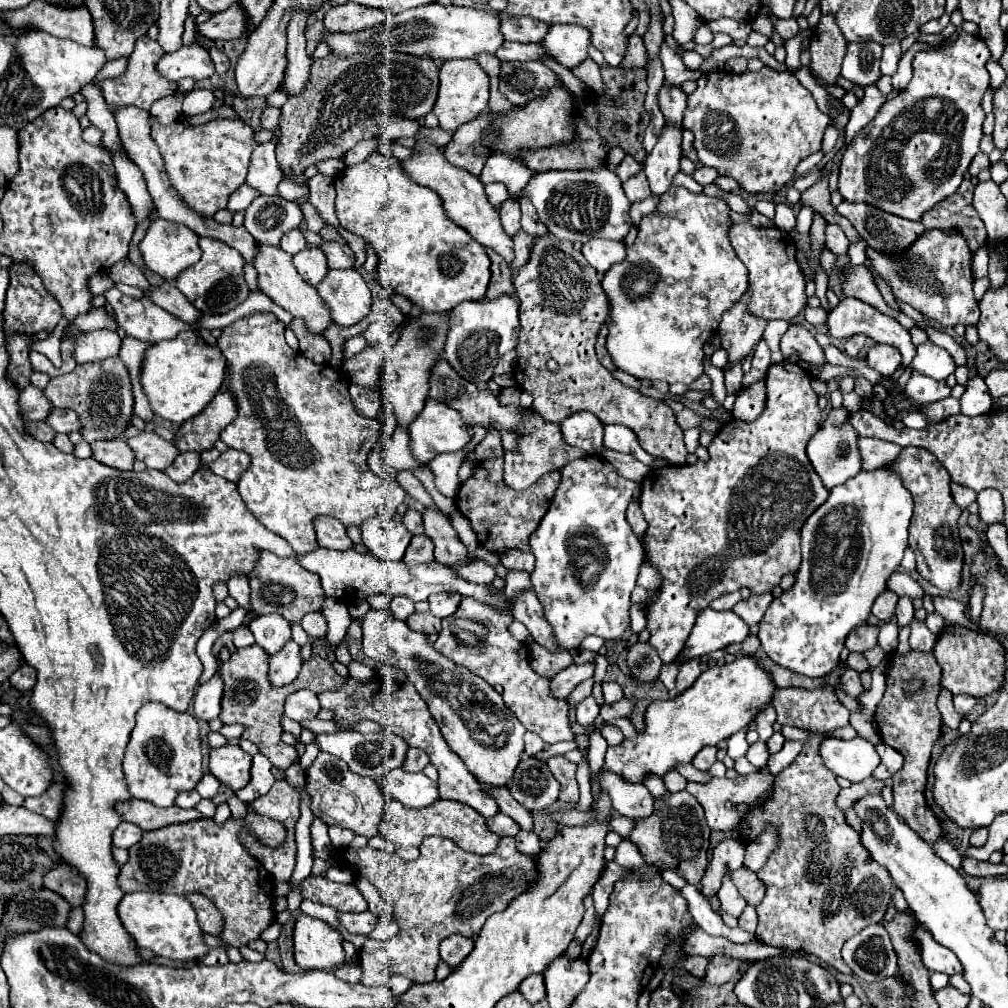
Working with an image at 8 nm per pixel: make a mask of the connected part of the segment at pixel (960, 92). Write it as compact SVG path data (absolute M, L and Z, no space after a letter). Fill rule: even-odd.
M962 33L950 47L918 53L912 61L914 77L908 87L882 105L874 121L856 135L854 143L842 157L838 193L844 197L844 201L864 201L886 213L920 221L926 211L950 197L960 187L972 157L980 151L978 143L982 139L982 121L986 117L980 101L990 85L990 75L984 67L988 59L990 51L986 43L970 33Z

